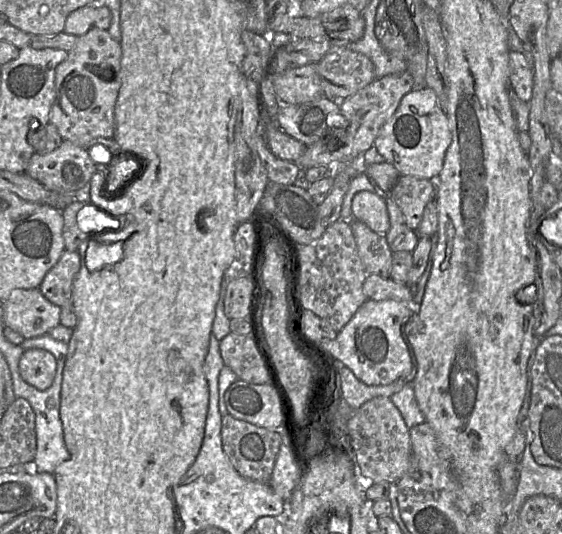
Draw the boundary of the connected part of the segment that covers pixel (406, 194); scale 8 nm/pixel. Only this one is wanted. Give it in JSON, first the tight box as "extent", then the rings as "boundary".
{"extent":[390,176,435,231],"boundary":[[[400,176],[391,190],[390,195],[410,229],[416,231],[421,223],[426,205],[435,196],[435,186],[428,179]]]}

